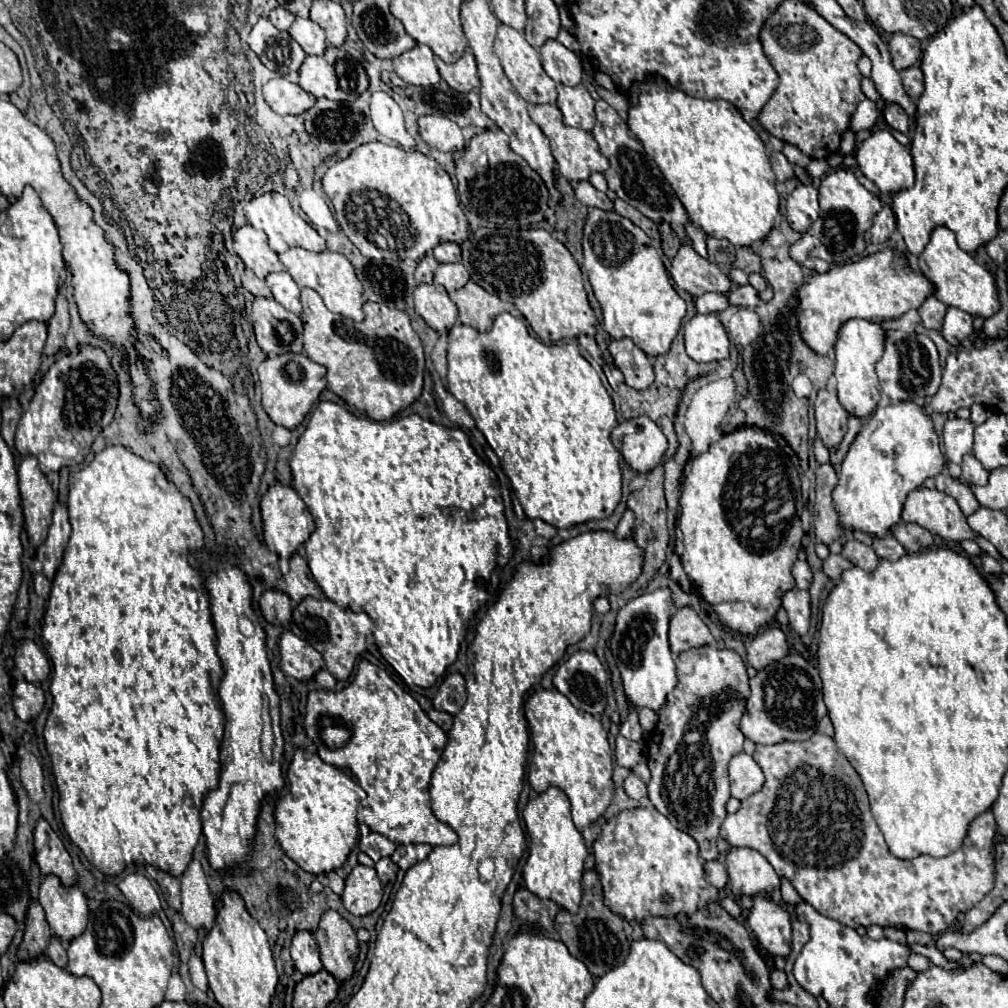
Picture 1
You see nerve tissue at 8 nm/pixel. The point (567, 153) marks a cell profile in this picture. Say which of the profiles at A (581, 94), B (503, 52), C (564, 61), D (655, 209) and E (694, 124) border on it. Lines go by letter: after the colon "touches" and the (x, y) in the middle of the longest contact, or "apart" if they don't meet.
A: touches (567, 124)
B: touches (542, 103)
C: apart
D: touches (601, 152)
E: apart

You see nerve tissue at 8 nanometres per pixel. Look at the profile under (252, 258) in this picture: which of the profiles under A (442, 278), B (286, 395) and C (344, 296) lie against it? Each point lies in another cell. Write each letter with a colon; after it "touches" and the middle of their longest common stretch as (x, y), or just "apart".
A: apart
B: apart
C: touches (281, 262)

